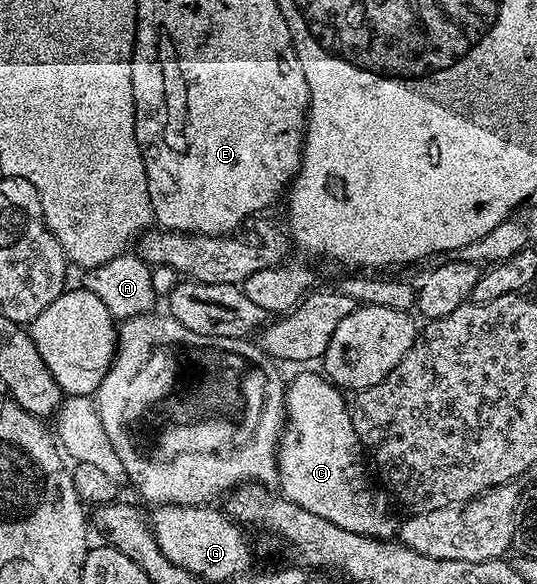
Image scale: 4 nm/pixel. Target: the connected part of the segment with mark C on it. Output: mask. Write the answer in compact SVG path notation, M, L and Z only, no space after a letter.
M301 373L297 378L293 377L285 390L287 428L282 433L277 447L280 492L288 501L310 509L315 515L335 523L335 527L343 527L343 531L355 531L364 537L392 538L398 532L399 521L398 518L393 518L393 513L389 510L390 494L384 488L378 487L375 481L373 486L373 481L365 470L367 457L360 439L355 435L353 415L347 404L346 394L328 377L317 373Z

